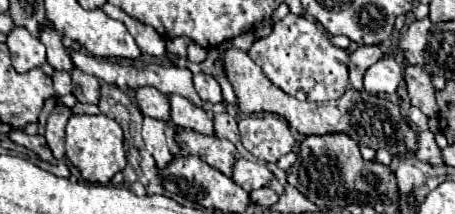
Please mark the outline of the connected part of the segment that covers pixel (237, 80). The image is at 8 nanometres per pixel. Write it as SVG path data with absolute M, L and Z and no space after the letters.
M230 46L224 52L224 70L226 76L234 88L238 108L244 114L254 114L254 112L272 112L278 116L284 116L290 122L290 128L300 132L300 134L328 134L328 132L344 132L350 138L354 138L358 144L370 146L374 150L386 148L390 154L402 156L406 152L416 150L416 140L418 134L408 126L408 122L400 116L400 108L392 104L390 100L378 98L376 94L368 94L366 90L358 92L348 88L346 94L342 94L338 100L318 104L318 102L300 102L286 92L282 92L278 86L274 86L260 70L258 64L252 62L252 58L240 50Z

